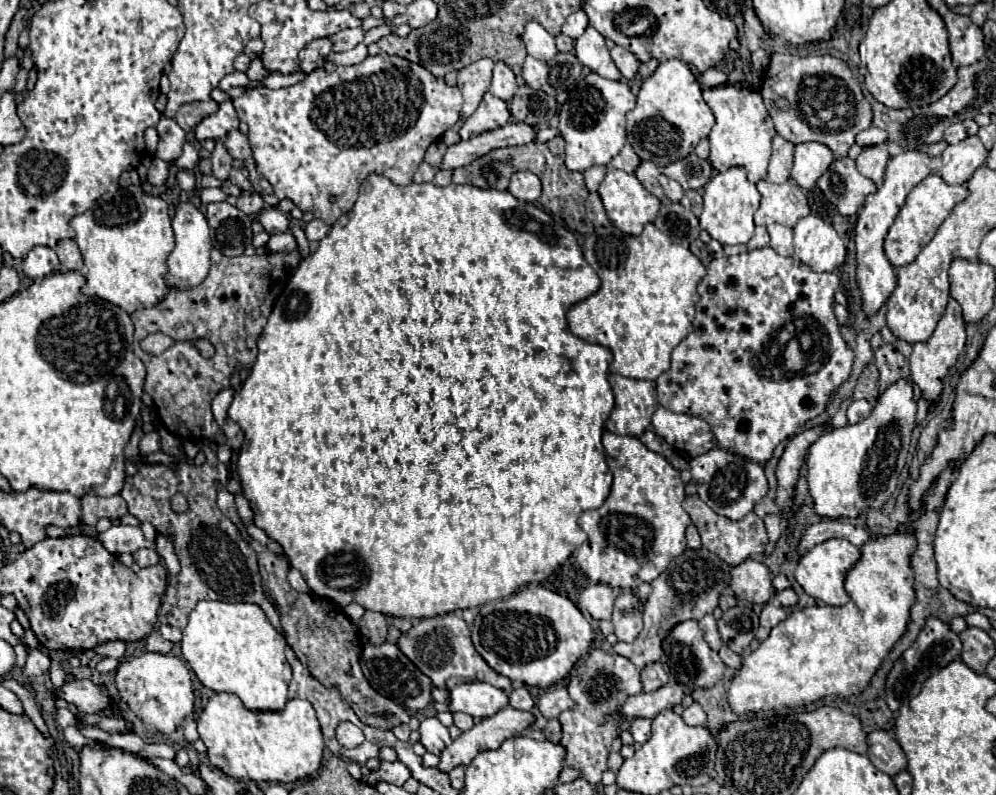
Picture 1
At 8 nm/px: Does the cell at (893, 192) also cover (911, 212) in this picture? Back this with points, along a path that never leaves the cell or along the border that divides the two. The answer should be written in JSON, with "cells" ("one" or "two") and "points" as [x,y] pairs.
{"cells":"two","points":[[896,270],[887,260],[884,251],[885,238],[913,188],[932,173]]}

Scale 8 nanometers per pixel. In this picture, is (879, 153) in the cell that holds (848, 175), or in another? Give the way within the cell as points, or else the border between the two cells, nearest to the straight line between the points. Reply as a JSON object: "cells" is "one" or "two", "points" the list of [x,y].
{"cells":"two","points":[[856,161],[857,170],[859,170],[859,172],[863,174],[863,176],[866,176],[867,178],[869,178],[869,180],[872,180],[878,187]]}

